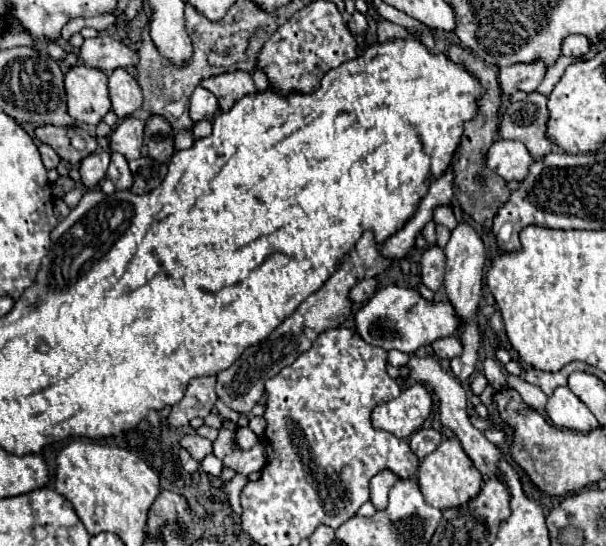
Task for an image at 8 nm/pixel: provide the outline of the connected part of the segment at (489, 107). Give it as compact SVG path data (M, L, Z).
M452 43L446 55L448 55L450 61L454 61L458 65L464 63L466 71L470 75L474 75L482 83L482 87L486 89L486 93L482 97L478 97L476 117L472 121L466 121L466 125L464 125L464 135L462 135L462 141L460 141L460 159L454 165L454 195L460 203L462 211L468 217L472 217L484 229L490 229L496 211L510 197L510 189L506 187L506 181L486 167L486 151L494 143L494 135L496 135L496 129L498 129L498 109L500 109L500 103L502 103L500 91L498 91L498 75L496 75L494 67L486 65L482 59L472 55L470 49L462 49L458 43Z

